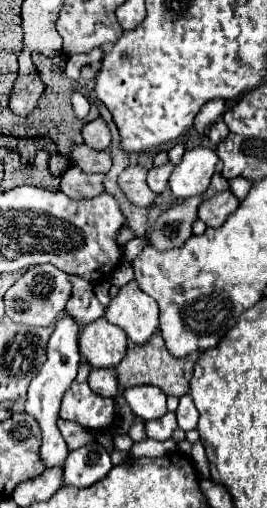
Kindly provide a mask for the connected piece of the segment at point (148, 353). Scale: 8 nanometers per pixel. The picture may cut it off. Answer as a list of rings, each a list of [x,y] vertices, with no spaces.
[[[155,332],[147,344],[143,346],[135,346],[135,344],[129,344],[129,350],[127,350],[127,356],[121,360],[121,364],[115,368],[117,370],[117,378],[119,378],[119,384],[123,384],[125,388],[131,388],[131,386],[139,386],[139,384],[153,384],[153,386],[159,386],[167,396],[185,396],[189,392],[189,382],[191,382],[191,376],[193,376],[193,366],[199,358],[199,352],[193,352],[185,358],[173,358],[169,354],[169,350],[165,350],[165,342],[161,338],[159,332]]]

